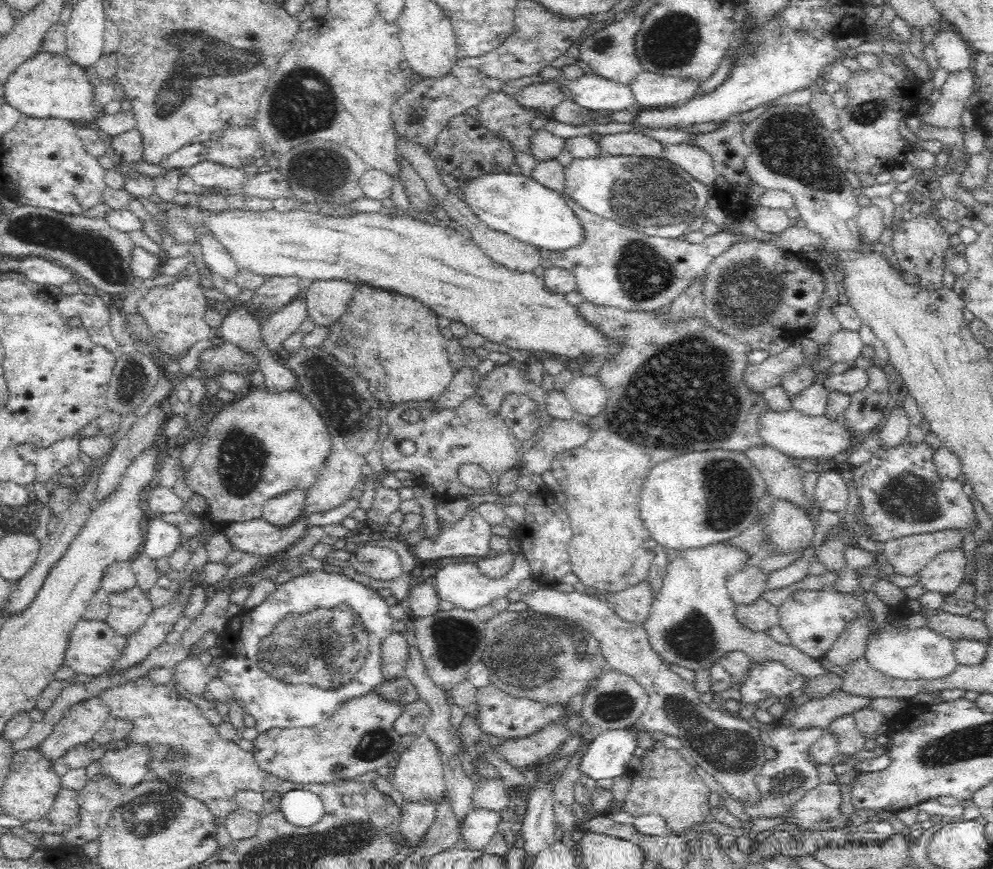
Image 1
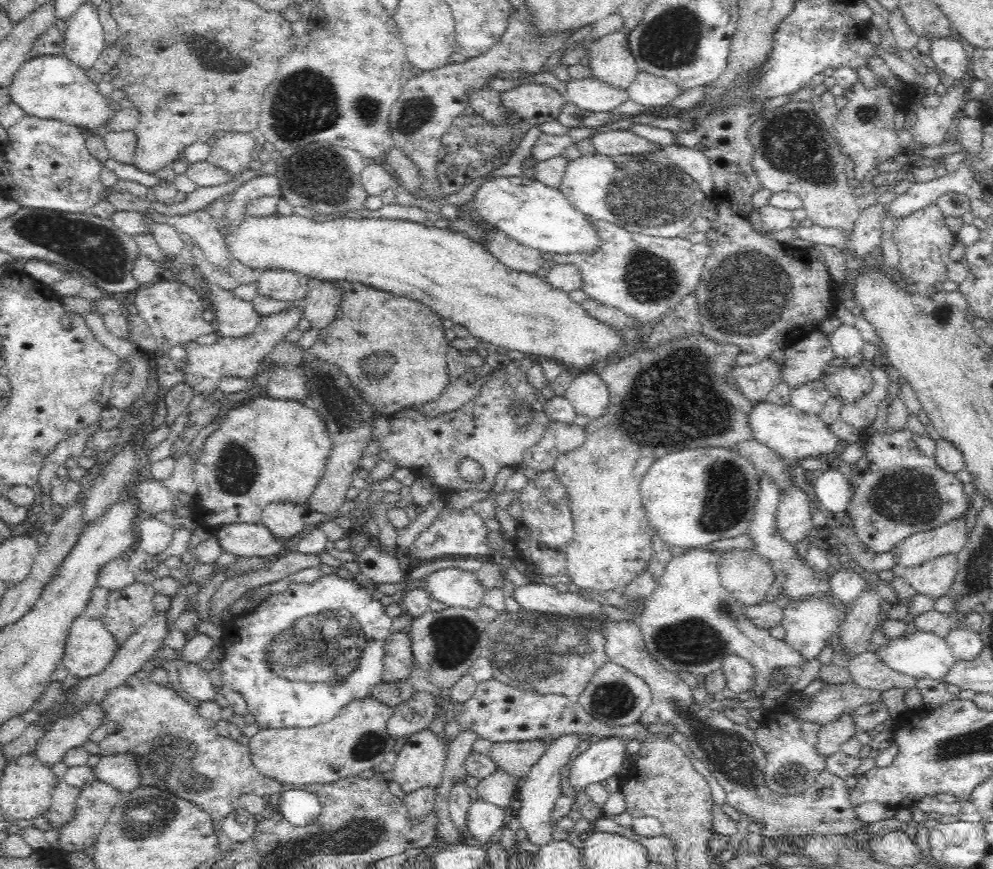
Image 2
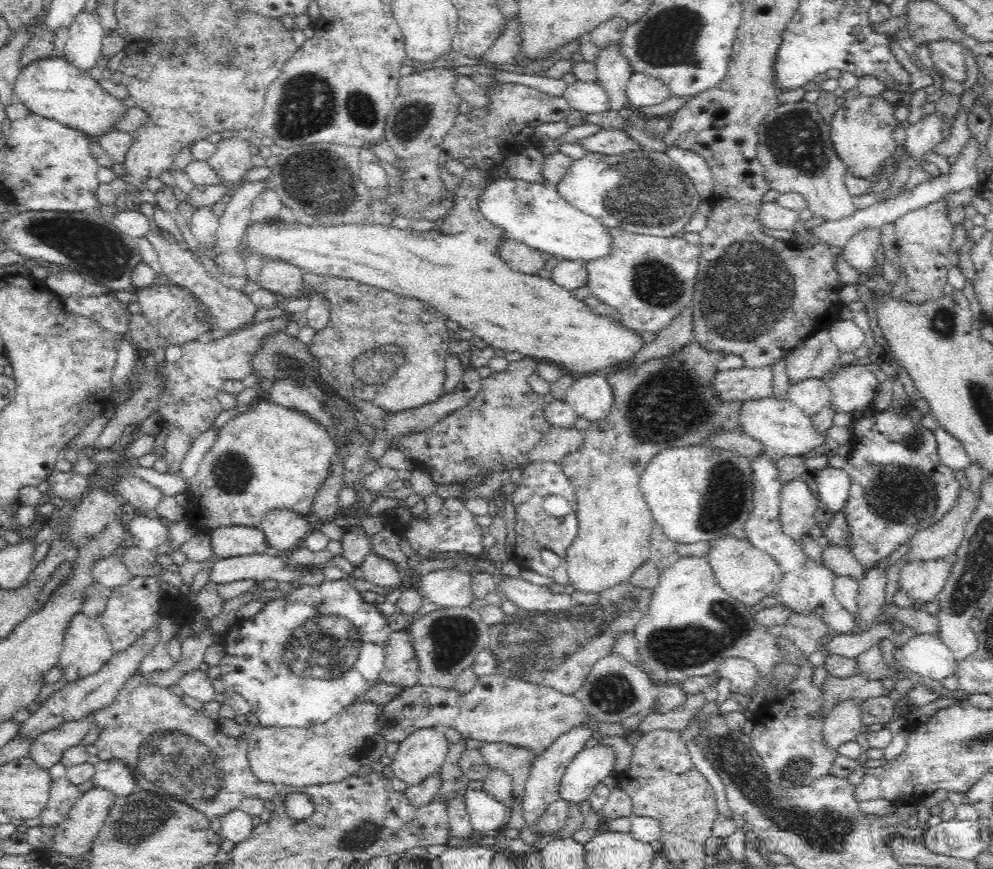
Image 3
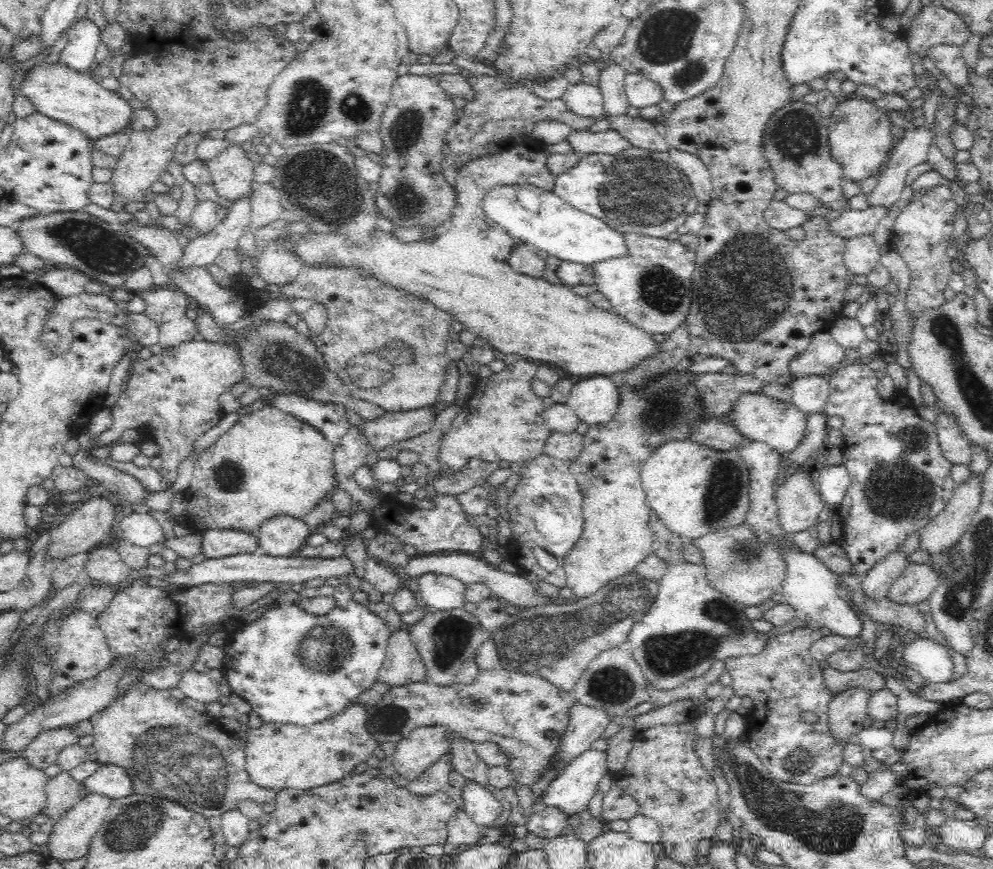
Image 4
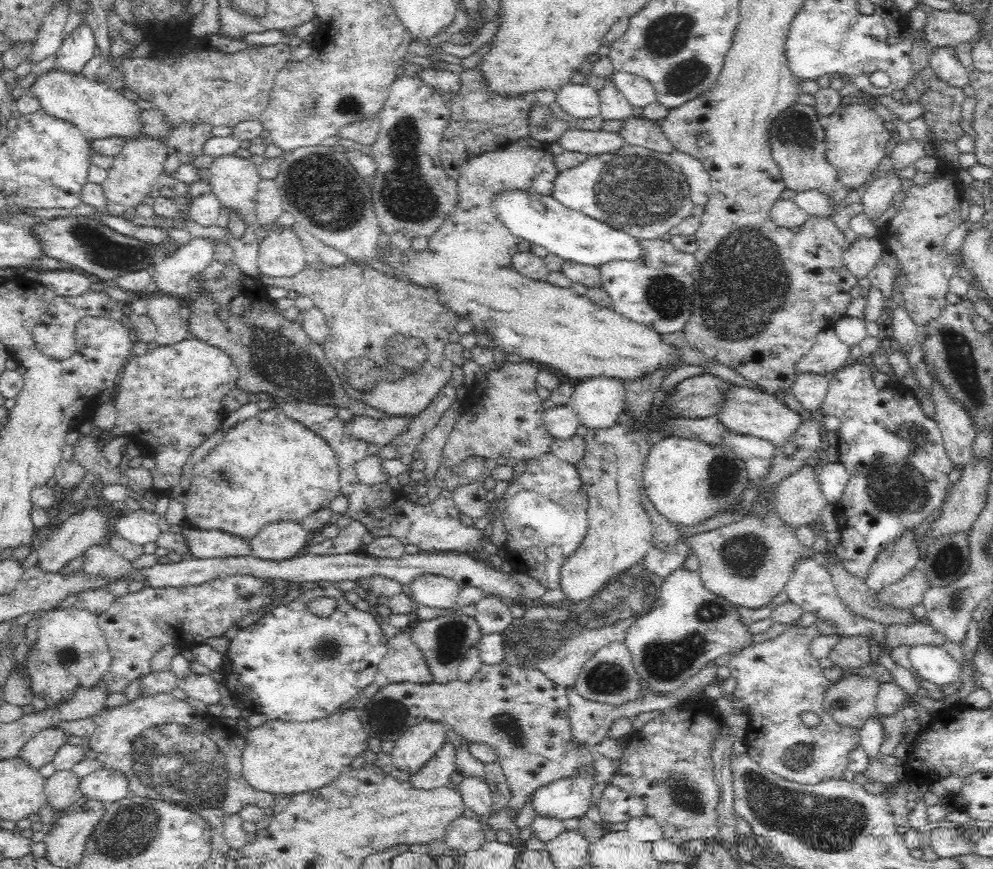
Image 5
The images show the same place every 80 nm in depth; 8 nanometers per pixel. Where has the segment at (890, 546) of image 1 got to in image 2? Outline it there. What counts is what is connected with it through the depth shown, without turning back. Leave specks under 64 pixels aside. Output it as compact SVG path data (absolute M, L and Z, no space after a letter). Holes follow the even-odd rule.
M965 517L954 519L944 526L904 538L888 550L894 555L894 564L906 568L919 567L938 556L957 554L967 541L964 520Z

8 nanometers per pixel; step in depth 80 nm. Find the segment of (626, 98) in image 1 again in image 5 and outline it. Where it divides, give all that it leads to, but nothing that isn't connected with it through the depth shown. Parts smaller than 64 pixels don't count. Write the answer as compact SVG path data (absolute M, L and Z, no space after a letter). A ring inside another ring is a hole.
M569 82L560 88L555 100L570 116L591 119L601 114L599 91L588 84Z

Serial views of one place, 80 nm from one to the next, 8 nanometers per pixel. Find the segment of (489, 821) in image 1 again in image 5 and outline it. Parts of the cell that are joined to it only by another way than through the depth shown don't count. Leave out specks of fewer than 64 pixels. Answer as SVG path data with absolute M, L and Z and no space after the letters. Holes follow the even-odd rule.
M463 777L458 787L464 805L474 812L476 820L483 817L487 819L496 812L492 808L492 791L489 782L476 777Z

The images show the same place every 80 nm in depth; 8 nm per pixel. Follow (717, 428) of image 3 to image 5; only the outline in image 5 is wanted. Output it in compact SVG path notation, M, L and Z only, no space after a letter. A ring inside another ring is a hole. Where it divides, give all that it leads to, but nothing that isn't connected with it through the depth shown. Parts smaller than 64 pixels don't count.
M676 385L668 392L658 390L655 398L655 402L651 405L649 413L649 420L646 423L640 423L632 411L625 406L623 412L618 416L618 419L608 429L592 429L584 436L585 441L585 453L574 467L580 481L582 481L582 487L584 492L588 496L588 511L587 520L588 528L580 546L576 547L576 550L566 558L564 564L561 566L559 572L560 586L564 590L565 598L572 600L572 602L580 602L593 594L596 594L598 590L617 574L624 572L626 569L632 568L634 565L640 564L646 553L652 548L653 530L650 518L643 506L643 464L647 459L648 453L652 450L652 446L657 444L654 438L665 440L669 437L674 437L668 428L672 426L672 422L676 420L676 417L672 415L664 415L664 402L676 394Z

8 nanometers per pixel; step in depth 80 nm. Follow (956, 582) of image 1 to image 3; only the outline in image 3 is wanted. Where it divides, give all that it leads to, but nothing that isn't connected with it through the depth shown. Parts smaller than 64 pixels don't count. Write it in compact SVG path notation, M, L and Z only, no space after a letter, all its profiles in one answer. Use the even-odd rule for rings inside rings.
M942 557L932 561L916 561L913 563L906 563L898 569L899 587L908 592L911 600L920 600L921 602L931 602L937 598L938 594L942 592L948 577L951 575L953 567L953 557Z

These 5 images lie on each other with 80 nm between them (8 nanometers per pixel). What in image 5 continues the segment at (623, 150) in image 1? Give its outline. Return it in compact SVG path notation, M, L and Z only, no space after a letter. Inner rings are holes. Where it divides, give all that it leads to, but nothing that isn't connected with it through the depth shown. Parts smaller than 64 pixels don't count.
M569 127L559 138L566 151L585 155L608 154L627 146L618 132L585 131Z

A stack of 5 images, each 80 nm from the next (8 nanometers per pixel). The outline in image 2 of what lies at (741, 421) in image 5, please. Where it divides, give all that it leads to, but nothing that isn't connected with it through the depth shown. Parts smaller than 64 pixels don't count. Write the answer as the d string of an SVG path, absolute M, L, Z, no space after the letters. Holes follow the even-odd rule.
M760 401L756 410L750 414L750 427L756 437L756 441L764 444L767 448L774 450L788 462L800 462L808 456L816 458L822 454L833 454L837 447L844 443L826 425L820 416L808 415L791 405L774 406L770 402Z

